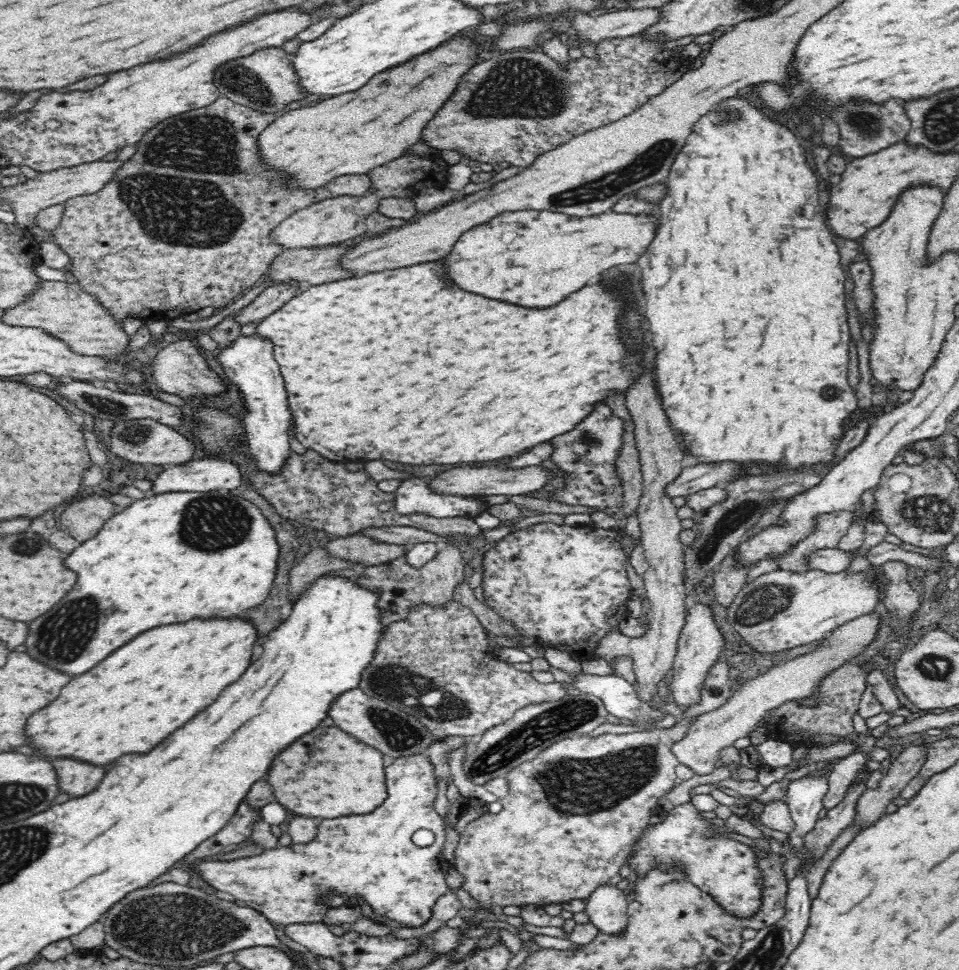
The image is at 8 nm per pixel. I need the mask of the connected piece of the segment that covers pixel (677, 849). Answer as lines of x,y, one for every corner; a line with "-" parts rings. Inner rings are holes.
691,802
684,803
671,809
660,824
644,828
627,857
630,868
635,870
637,877
643,877
656,867
682,869
690,882
712,896
724,911
742,918
752,916
762,904
762,879
756,850
742,842
720,837
720,833
710,829
713,824
700,813

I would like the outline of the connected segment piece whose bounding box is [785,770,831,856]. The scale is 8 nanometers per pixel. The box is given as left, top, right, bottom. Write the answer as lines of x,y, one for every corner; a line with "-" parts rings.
822,770
822,774
807,774
799,779
789,782
785,802
795,822
792,832
789,832
789,843
792,853
798,856
798,852
804,849
804,836
808,834
818,819
818,814
824,805
822,798
828,792
828,777
831,771

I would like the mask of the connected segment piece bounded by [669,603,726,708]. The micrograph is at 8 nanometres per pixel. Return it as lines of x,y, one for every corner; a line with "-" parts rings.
692,603
687,606
685,625
680,632
677,653
673,662
672,684
669,687
670,695
680,708
690,707
700,702
706,675
717,658
721,656
724,644
726,641
714,624
712,609
702,603

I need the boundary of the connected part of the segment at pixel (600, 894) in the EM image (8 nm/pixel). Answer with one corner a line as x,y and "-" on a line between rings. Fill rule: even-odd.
609,883
600,885
585,900
589,921
608,935
619,935
628,922
627,897
624,891

